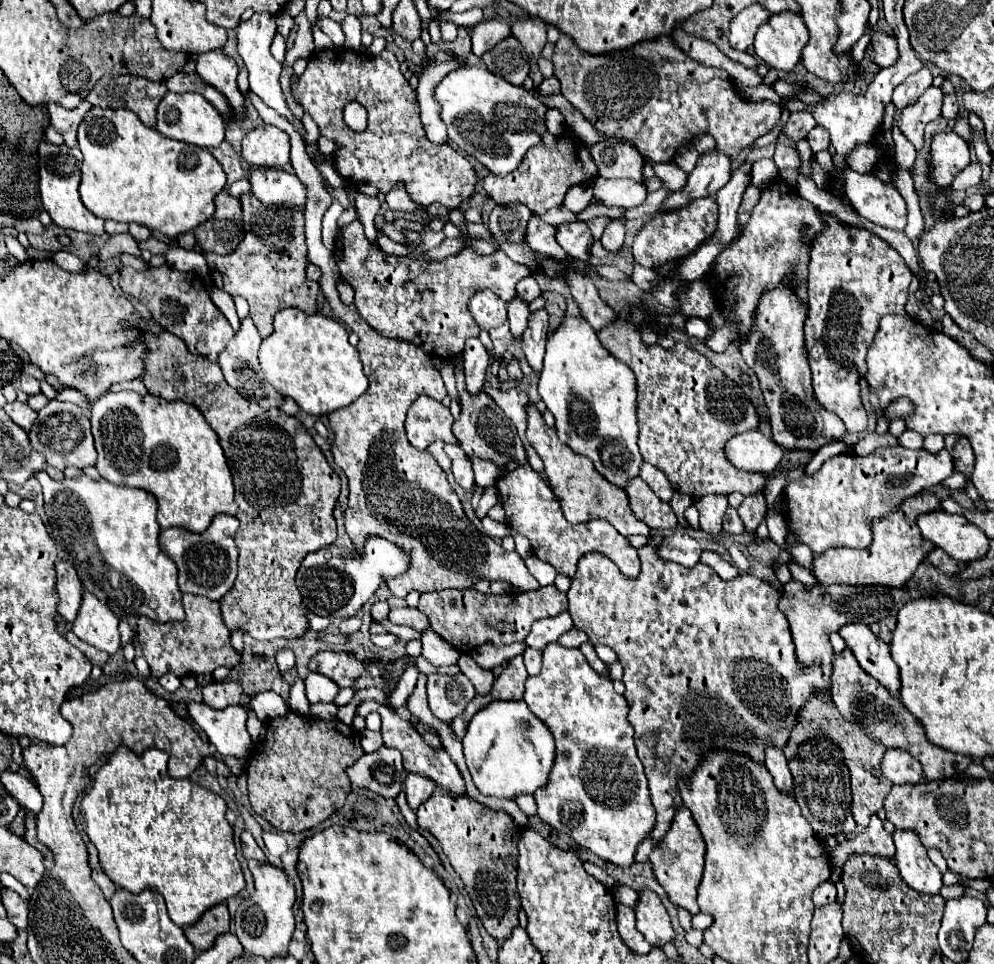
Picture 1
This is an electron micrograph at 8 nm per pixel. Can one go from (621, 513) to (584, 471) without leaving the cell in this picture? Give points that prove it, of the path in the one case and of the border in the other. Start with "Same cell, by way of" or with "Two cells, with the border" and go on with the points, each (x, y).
Same cell, by way of (621, 509)

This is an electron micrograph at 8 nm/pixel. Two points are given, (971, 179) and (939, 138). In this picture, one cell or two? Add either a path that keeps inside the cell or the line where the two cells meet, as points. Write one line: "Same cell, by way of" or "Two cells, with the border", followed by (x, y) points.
Two cells, with the border (951, 186), (954, 177), (958, 175), (960, 171), (963, 171), (966, 167), (968, 167), (968, 165), (970, 165), (971, 162)

